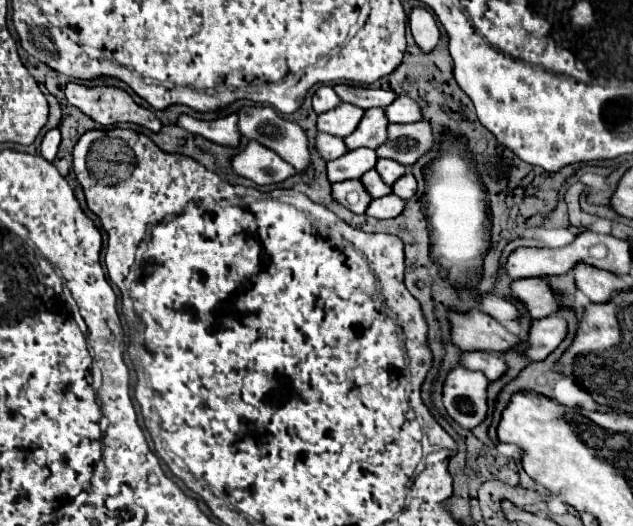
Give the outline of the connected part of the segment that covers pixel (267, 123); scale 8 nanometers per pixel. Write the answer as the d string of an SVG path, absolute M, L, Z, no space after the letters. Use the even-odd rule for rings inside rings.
M264 106L244 108L244 110L240 110L238 118L240 118L238 128L246 138L256 140L256 142L264 144L266 148L274 150L280 158L284 158L288 164L292 164L298 172L302 172L310 166L312 156L310 156L310 148L308 148L308 138L306 138L306 132L296 122L288 122L288 120L280 118L272 108L264 108Z

